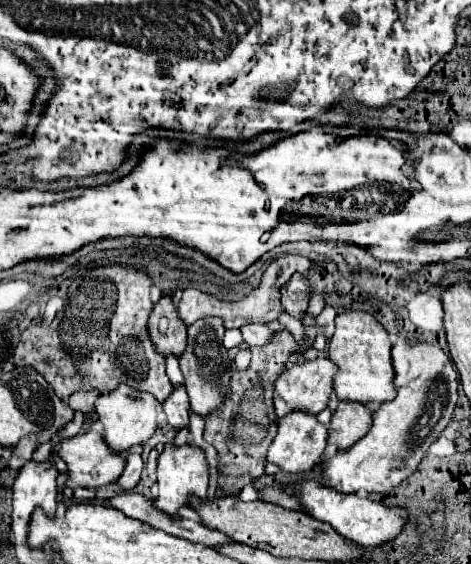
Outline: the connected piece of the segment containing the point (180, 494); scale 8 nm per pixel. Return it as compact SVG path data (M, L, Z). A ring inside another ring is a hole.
M167 443L165 451L159 455L157 485L159 485L157 509L165 511L171 517L179 517L179 509L189 507L191 497L199 497L199 499L207 497L209 465L205 461L205 453L199 447L191 447L191 445L173 447L173 443Z

